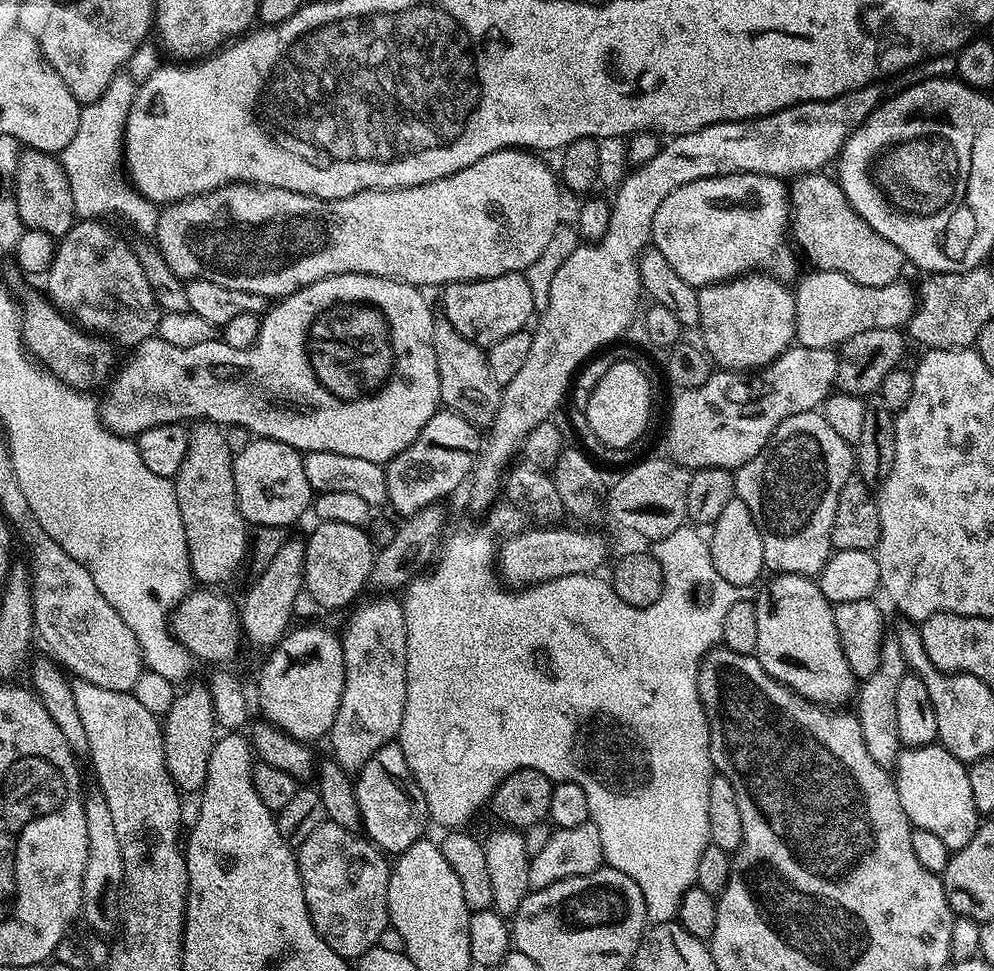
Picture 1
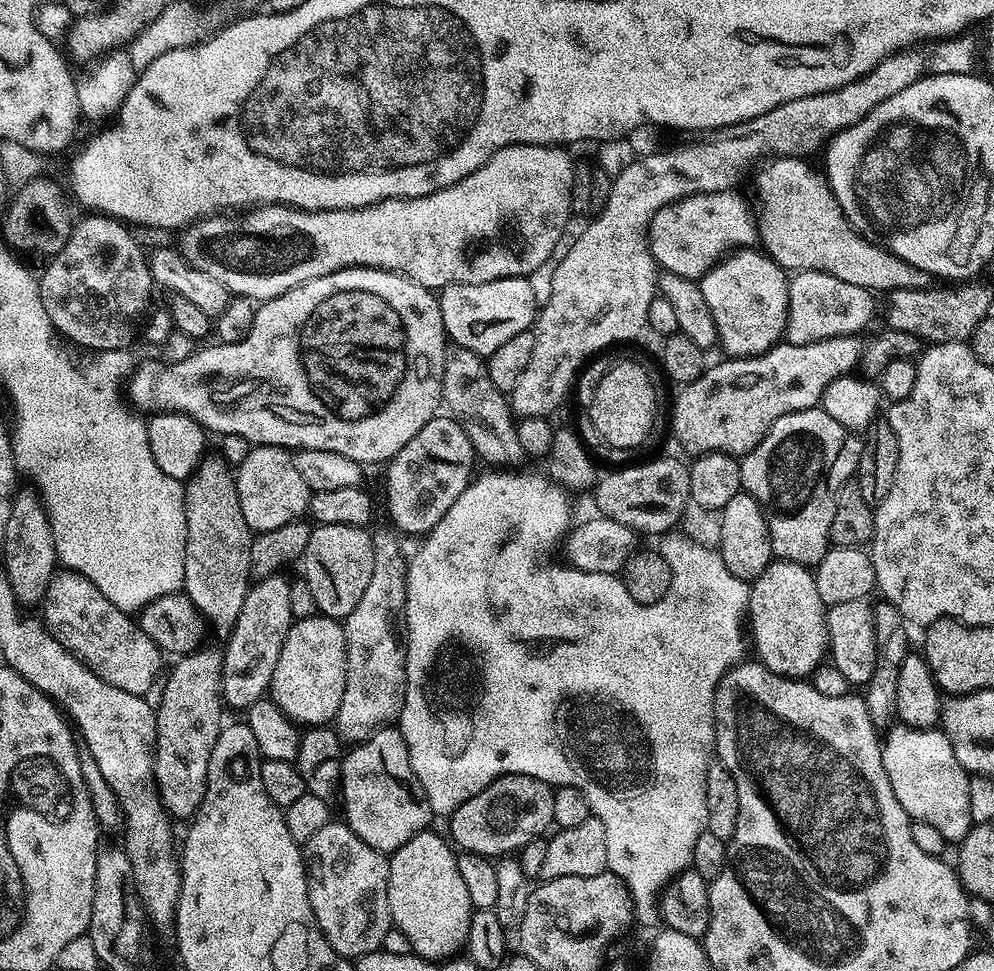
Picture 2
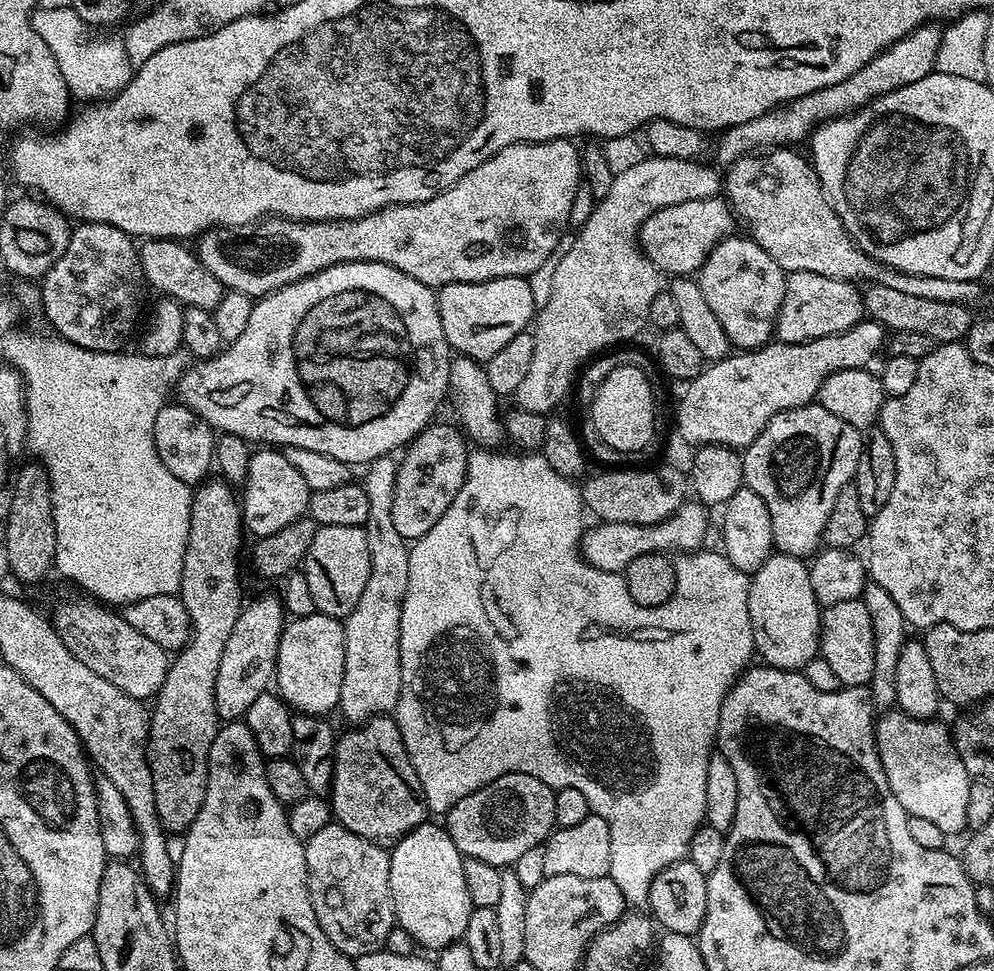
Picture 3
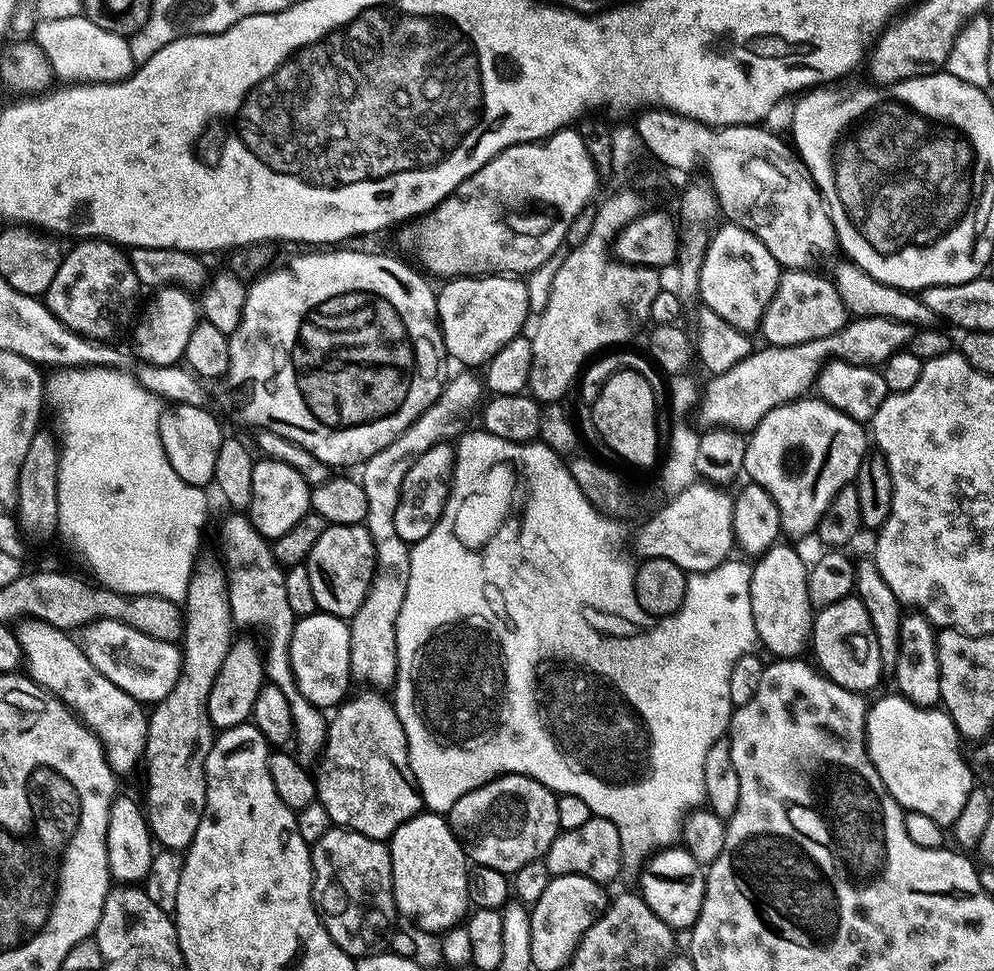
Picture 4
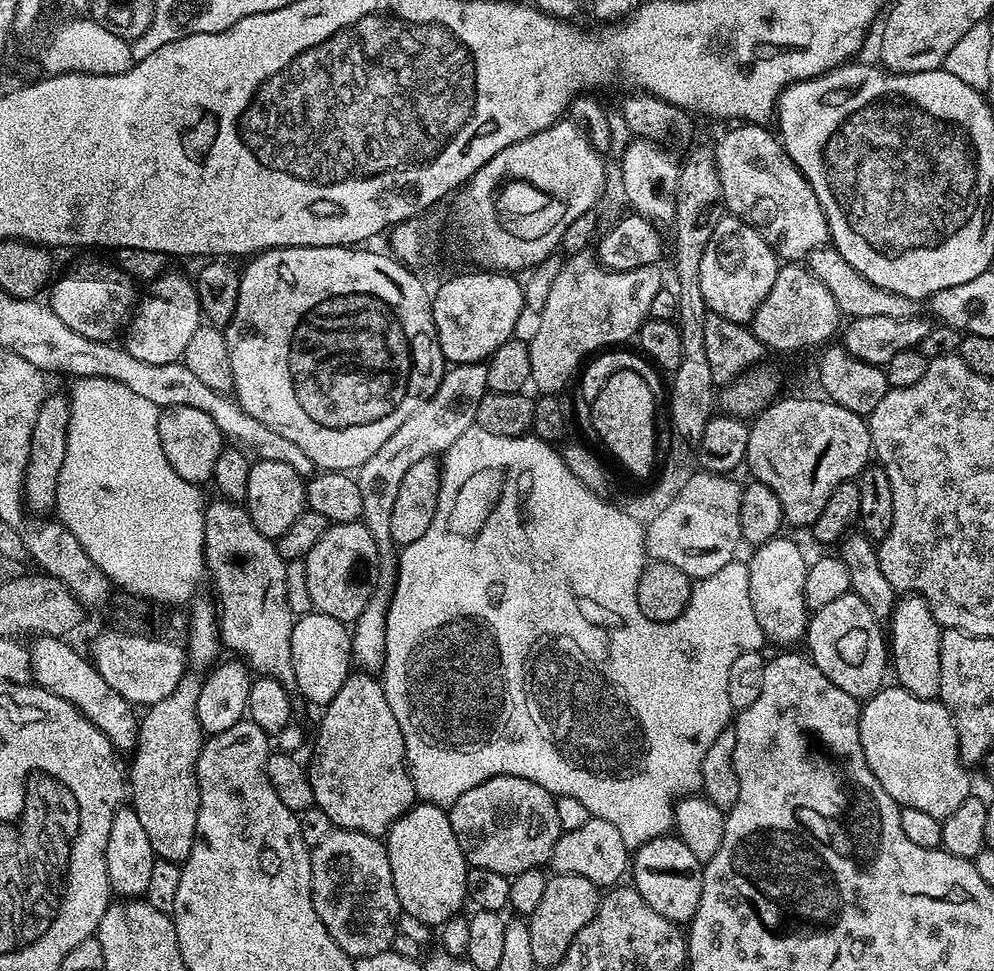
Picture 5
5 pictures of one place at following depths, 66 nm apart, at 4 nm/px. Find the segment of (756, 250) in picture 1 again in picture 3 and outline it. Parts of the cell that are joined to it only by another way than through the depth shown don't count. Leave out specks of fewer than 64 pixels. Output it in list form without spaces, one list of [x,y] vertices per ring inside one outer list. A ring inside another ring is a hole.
[[[727,199],[687,200],[686,202],[678,202],[674,206],[659,208],[654,214],[650,214],[650,218],[646,218],[646,222],[640,228],[638,243],[641,252],[650,258],[650,262],[660,269],[661,273],[668,274],[668,272],[672,272],[673,277],[691,277],[693,274],[699,273],[701,266],[708,261],[711,252],[722,241],[733,235],[735,228],[732,227],[735,224],[738,224],[738,220]]]

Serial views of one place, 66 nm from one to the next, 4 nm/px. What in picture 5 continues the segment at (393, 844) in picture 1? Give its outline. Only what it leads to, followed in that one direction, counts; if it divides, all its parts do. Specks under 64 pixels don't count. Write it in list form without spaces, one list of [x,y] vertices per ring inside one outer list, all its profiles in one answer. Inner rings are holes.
[[[353,671],[325,712],[316,738],[316,753],[306,764],[315,807],[326,810],[336,828],[387,837],[394,822],[414,807],[418,797],[404,757],[402,730],[394,710],[390,710],[384,685],[375,675]]]

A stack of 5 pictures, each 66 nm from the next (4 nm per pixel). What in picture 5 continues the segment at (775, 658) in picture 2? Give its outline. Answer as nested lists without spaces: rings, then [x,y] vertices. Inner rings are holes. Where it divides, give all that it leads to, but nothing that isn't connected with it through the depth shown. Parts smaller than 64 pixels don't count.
[[[781,534],[778,536],[775,536],[774,539],[768,540],[766,543],[759,545],[755,549],[756,552],[752,556],[752,560],[749,559],[747,561],[748,566],[748,573],[750,574],[750,602],[754,606],[754,618],[758,618],[758,626],[761,628],[762,631],[764,631],[765,637],[769,641],[772,640],[776,644],[788,644],[784,646],[792,646],[795,644],[792,644],[795,642],[795,640],[803,641],[805,639],[807,630],[808,630],[808,621],[810,619],[810,613],[808,611],[808,607],[806,606],[806,602],[804,601],[804,587],[806,586],[806,574],[808,573],[808,566],[809,561],[807,559],[804,560],[804,552],[802,549],[799,548],[798,545],[795,544],[792,540],[787,540],[787,535]]]

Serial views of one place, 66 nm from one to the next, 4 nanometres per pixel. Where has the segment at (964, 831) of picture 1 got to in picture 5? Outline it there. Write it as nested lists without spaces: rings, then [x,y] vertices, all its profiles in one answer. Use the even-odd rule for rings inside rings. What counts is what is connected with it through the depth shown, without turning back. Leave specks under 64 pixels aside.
[[[881,687],[860,713],[864,761],[898,805],[926,810],[926,814],[934,814],[934,818],[944,821],[970,795],[969,769],[960,760],[952,713],[939,699],[918,698],[905,688],[888,687]]]

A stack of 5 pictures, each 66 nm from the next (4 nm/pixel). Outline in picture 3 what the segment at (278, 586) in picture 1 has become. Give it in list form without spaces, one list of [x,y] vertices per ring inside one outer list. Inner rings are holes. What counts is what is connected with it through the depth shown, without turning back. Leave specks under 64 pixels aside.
[[[279,595],[260,596],[241,607],[234,630],[230,630],[224,643],[222,662],[218,666],[216,712],[221,721],[236,722],[247,717],[248,707],[258,699],[258,694],[269,691],[276,675],[278,646],[285,623],[284,601]]]

